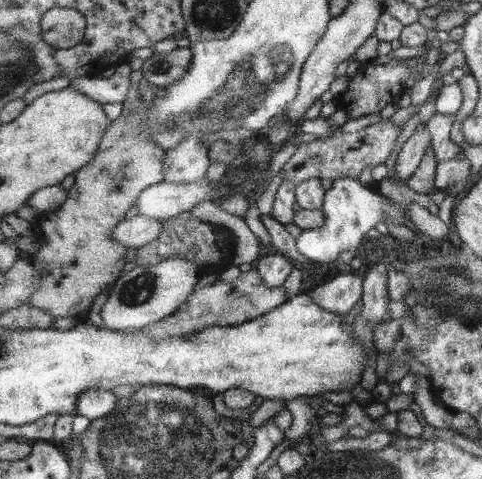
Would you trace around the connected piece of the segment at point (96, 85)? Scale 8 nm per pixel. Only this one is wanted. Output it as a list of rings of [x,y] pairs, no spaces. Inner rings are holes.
[[[126,60],[118,65],[116,72],[110,78],[84,75],[76,77],[70,86],[74,90],[78,88],[80,92],[84,92],[102,105],[108,103],[128,105],[132,97],[132,71]]]

